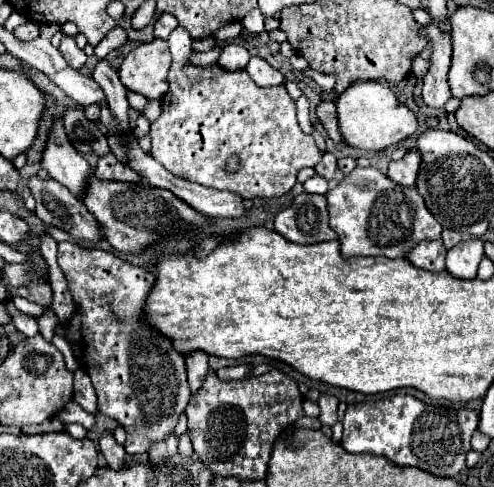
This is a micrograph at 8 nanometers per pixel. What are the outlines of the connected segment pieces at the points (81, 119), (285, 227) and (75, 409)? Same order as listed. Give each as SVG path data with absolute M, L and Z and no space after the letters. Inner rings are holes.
M67 109L65 115L63 115L63 125L65 125L65 131L67 131L67 137L69 141L73 143L73 147L87 155L87 153L93 153L93 155L105 155L109 151L109 145L107 145L107 137L99 131L99 127L89 121L81 109Z
M297 195L293 205L277 215L275 231L299 245L337 239L337 233L329 227L325 195Z
M71 401L59 415L57 415L63 423L79 423L83 425L87 431L91 431L95 427L95 413L87 413L79 403Z

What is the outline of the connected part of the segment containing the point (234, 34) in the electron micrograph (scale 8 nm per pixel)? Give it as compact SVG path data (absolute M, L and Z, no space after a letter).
M233 23L233 25L221 27L213 37L219 39L219 41L233 41L233 39L237 39L241 35L241 31L243 31L243 25L241 23Z

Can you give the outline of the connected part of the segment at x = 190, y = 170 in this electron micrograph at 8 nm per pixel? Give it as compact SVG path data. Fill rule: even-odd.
M177 27L169 35L169 47L173 55L173 65L169 71L169 91L161 99L163 113L151 123L151 155L173 175L187 181L195 181L211 189L231 189L243 199L255 197L281 197L291 191L297 183L297 173L303 167L315 167L321 161L321 153L311 135L305 135L297 125L295 103L287 95L285 85L259 87L245 71L227 71L219 65L195 67L189 63L191 37L183 27ZM237 155L241 167L237 173L229 175L225 171L225 161Z

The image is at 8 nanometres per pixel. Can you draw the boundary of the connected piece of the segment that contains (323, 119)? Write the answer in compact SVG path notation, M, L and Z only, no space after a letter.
M321 101L317 105L317 111L315 111L319 123L325 127L327 135L335 141L335 143L343 143L343 137L337 129L337 111L335 111L335 103L333 101Z

